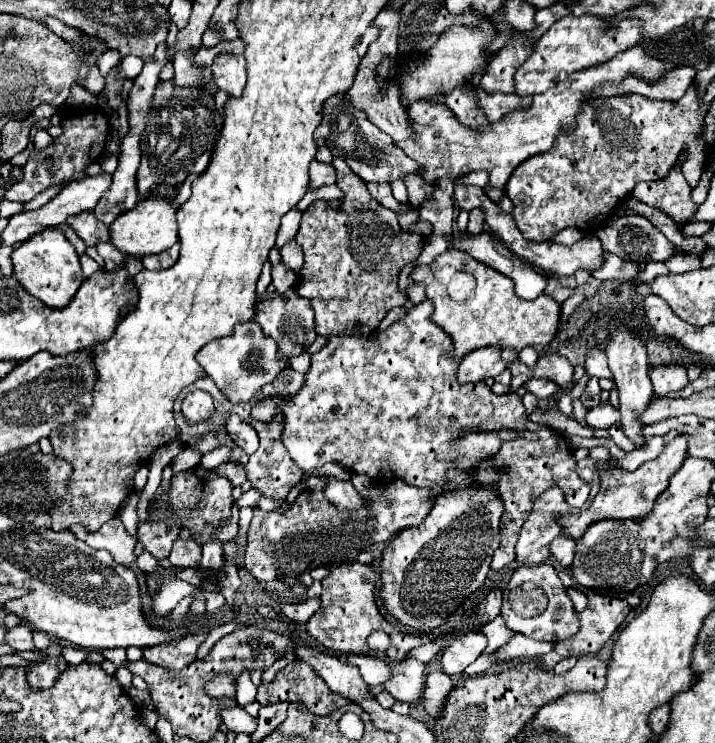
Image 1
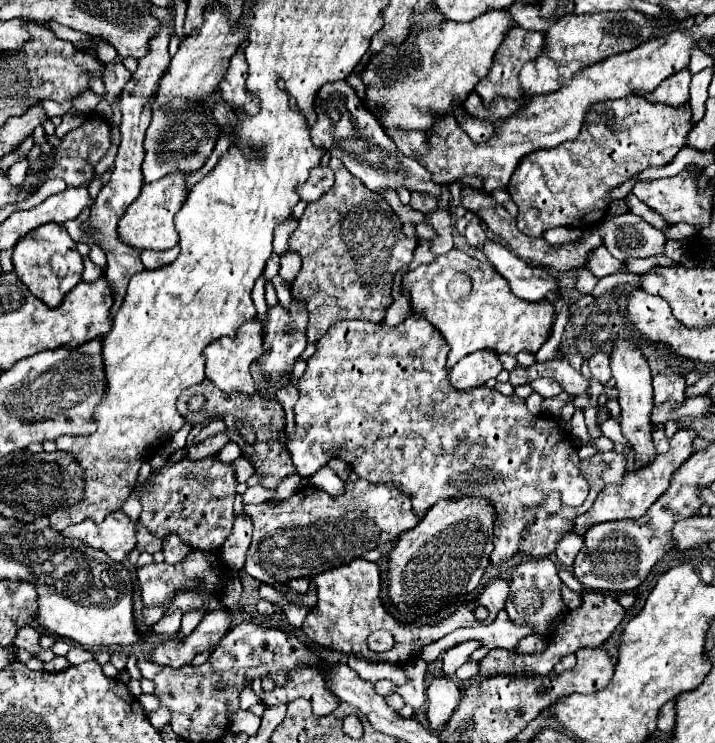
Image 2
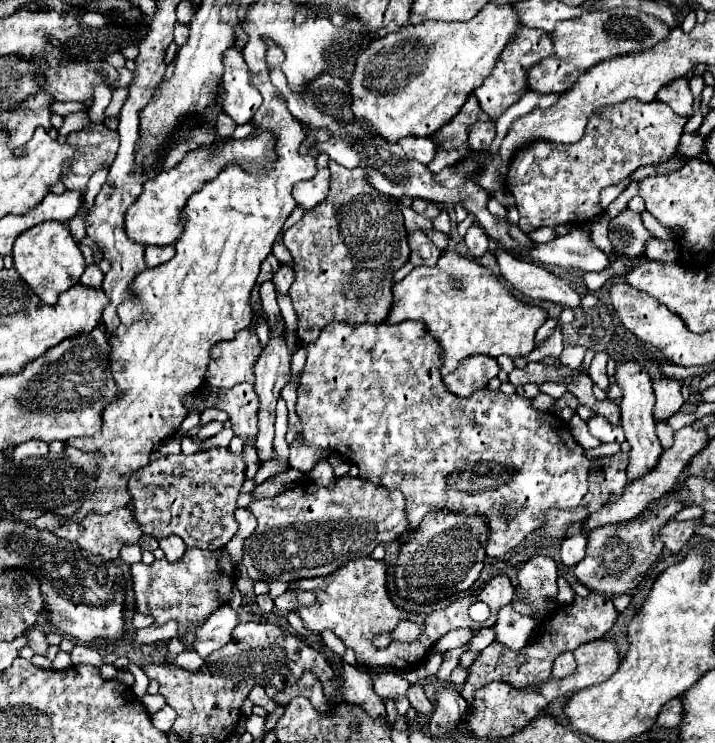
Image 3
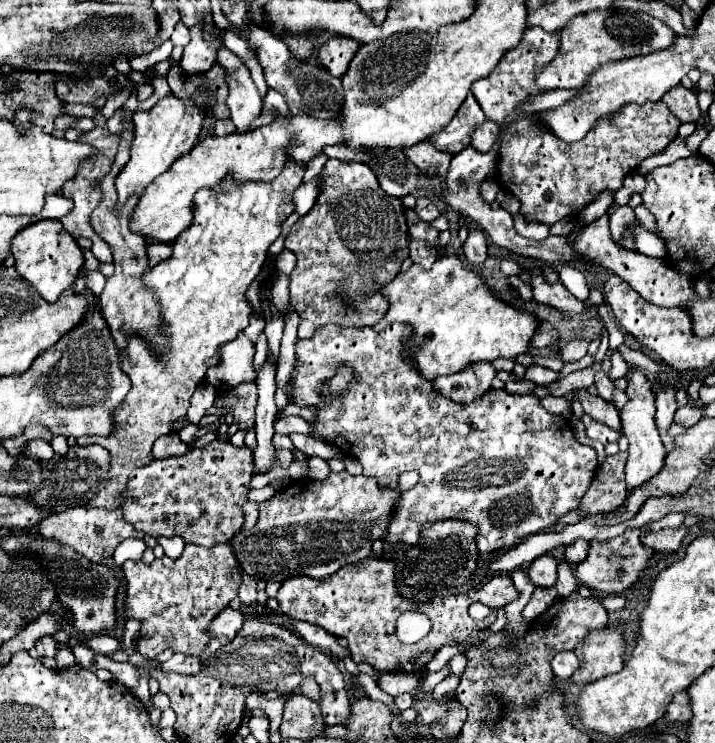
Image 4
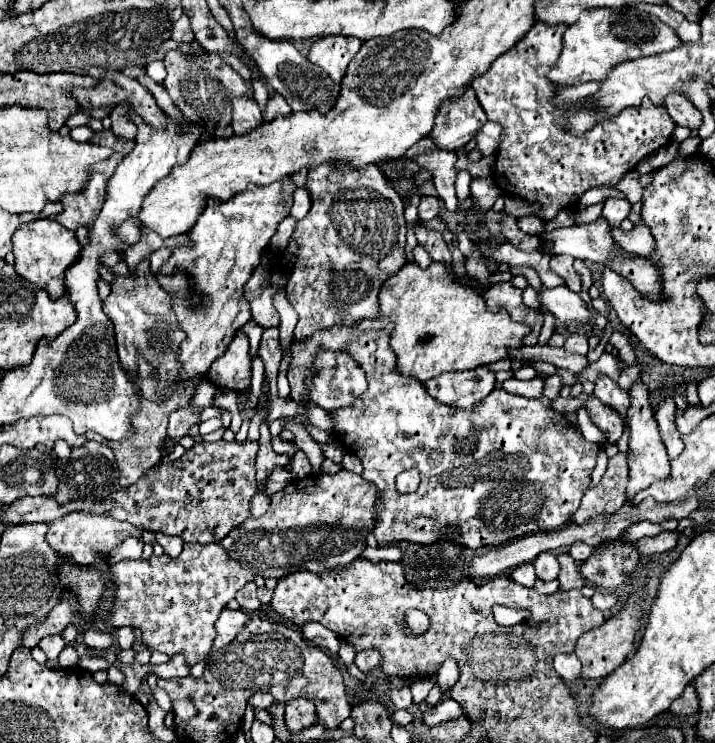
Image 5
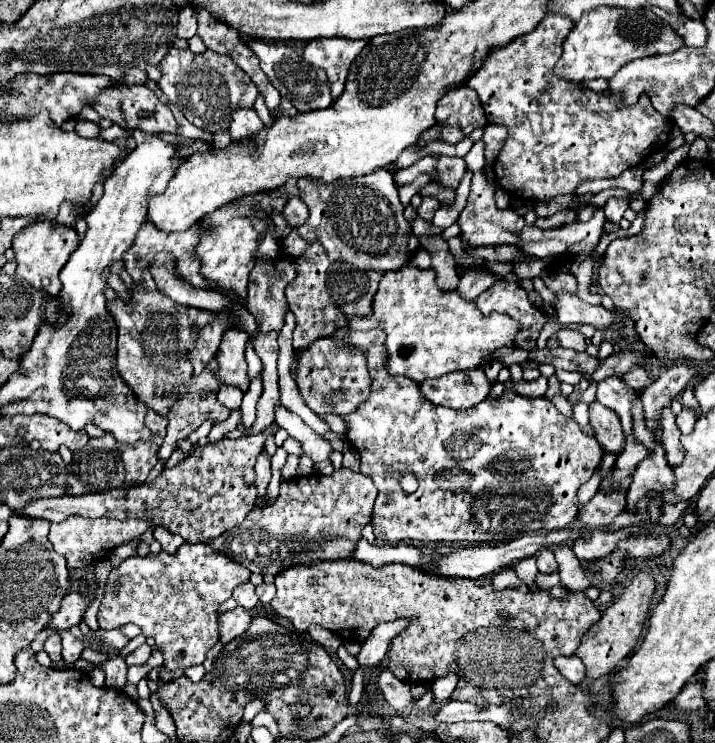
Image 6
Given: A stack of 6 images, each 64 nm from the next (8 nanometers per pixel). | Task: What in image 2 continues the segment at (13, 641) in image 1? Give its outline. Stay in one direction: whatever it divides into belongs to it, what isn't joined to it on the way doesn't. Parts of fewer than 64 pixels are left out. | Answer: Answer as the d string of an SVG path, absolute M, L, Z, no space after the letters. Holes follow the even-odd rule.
M24 626L24 628L20 628L20 632L16 632L12 644L26 650L26 652L30 652L30 654L36 654L36 652L42 650L40 644L38 644L38 638L40 638L40 634L36 632L36 628Z

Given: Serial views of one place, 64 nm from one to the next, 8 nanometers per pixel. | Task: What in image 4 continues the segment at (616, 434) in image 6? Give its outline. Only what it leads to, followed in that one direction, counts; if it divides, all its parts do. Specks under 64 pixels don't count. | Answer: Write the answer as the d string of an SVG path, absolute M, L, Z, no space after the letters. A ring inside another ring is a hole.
M586 388L577 390L576 394L585 414L590 415L595 420L598 420L598 422L604 422L606 426L614 428L616 432L622 430L620 412L614 404L608 404L601 397L589 394Z

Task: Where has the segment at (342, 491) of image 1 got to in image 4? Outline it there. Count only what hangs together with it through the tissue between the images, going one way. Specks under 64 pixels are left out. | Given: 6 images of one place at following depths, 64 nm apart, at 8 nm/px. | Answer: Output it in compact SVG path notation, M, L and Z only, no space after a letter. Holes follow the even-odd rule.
M310 456L310 464L308 464L308 478L314 480L325 480L330 474L330 468L325 460Z

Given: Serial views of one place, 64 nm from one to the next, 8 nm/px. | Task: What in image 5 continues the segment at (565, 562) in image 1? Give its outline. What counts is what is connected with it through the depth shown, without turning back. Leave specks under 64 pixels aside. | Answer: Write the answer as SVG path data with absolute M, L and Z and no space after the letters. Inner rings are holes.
M576 542L576 544L570 546L570 550L568 550L568 554L570 554L576 562L584 562L592 552L594 552L594 548L588 546L588 544L584 544L584 542Z

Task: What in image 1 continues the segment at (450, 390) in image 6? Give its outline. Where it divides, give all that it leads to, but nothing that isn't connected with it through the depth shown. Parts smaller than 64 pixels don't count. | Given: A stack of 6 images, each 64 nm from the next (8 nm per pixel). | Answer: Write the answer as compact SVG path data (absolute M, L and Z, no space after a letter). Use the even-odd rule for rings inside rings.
M480 348L480 352L470 352L464 356L458 366L458 382L480 382L504 372L506 364L500 352L500 348Z

